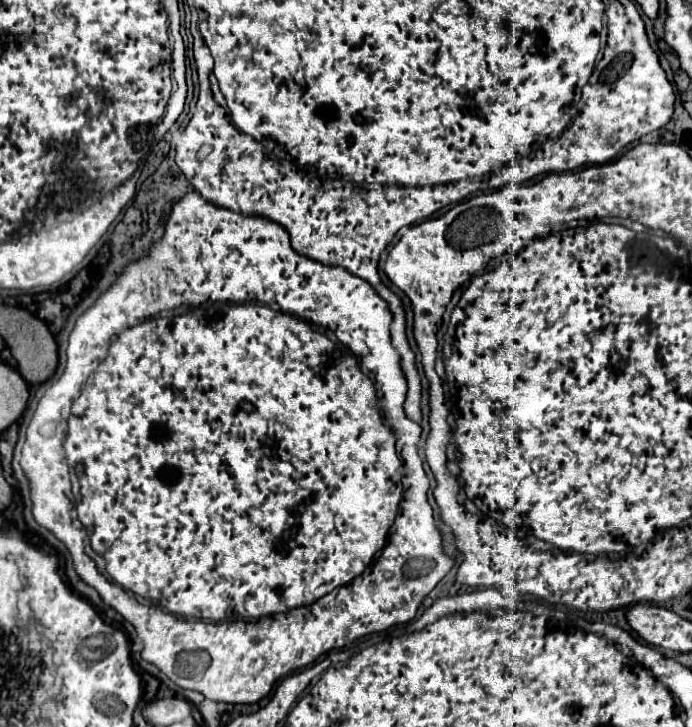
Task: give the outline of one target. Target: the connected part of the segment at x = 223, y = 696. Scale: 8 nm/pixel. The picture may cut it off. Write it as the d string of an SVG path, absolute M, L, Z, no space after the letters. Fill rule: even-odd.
M190 191L190 193L186 193L186 197L182 197L180 201L176 201L176 205L172 207L172 213L170 213L170 217L168 217L168 221L166 221L166 227L164 227L164 235L162 235L162 239L158 239L158 241L154 241L152 245L150 245L150 251L148 251L148 255L142 255L140 259L134 259L134 261L130 261L124 269L122 269L122 273L118 275L118 279L96 299L96 303L92 305L92 307L88 307L80 317L78 317L78 321L76 321L76 325L74 325L74 329L72 329L72 333L70 333L70 343L68 343L68 361L66 361L66 369L64 369L64 373L62 373L62 377L52 385L52 387L48 387L46 389L46 393L44 393L44 397L38 401L38 407L36 407L36 411L34 411L34 417L32 417L32 421L30 421L30 425L28 425L28 429L26 429L26 443L24 443L24 447L22 447L22 459L20 459L20 465L22 465L22 471L24 471L24 475L26 475L26 479L28 479L28 483L30 483L30 499L32 499L32 515L34 515L34 521L40 525L40 527L44 527L44 529L48 529L50 533L54 533L54 537L58 539L58 541L62 541L64 543L64 547L68 549L68 553L72 555L72 563L74 563L74 569L76 569L76 573L80 575L80 579L84 581L84 583L88 583L92 589L96 589L98 593L100 593L100 597L102 597L102 601L108 605L108 607L112 607L116 613L120 613L134 629L136 629L136 633L138 633L138 637L142 639L142 659L144 661L148 661L148 663L152 663L152 665L156 665L164 675L168 675L168 679L172 679L178 687L182 687L182 689L192 689L192 691L198 691L198 693L202 693L204 697L208 697L210 701L216 701L216 703L232 703L232 705L252 705L252 703L256 703L256 701L260 701L262 697L266 697L270 691L272 691L272 687L276 685L276 681L278 679L282 679L282 677L286 677L288 673L292 673L292 671L296 671L296 669L302 669L302 667L306 667L306 665L310 665L310 663L314 663L318 657L322 657L324 653L328 653L328 651L332 651L332 649L342 649L344 645L348 645L348 643L352 643L354 639L358 639L358 637L364 637L364 635L368 635L368 633L376 633L380 631L384 631L388 629L388 627L392 627L394 625L398 625L398 623L406 623L406 621L410 621L410 619L414 619L414 615L416 615L416 611L418 611L418 607L420 607L420 603L422 603L422 599L438 585L438 581L452 569L452 565L454 565L454 557L452 555L448 555L448 553L444 553L444 547L442 547L442 533L440 533L440 529L436 527L436 521L434 521L434 511L432 511L432 505L428 503L428 489L430 489L430 479L428 479L428 475L426 475L426 471L424 471L424 461L422 461L422 457L420 457L420 453L418 453L418 447L420 447L420 435L422 435L422 427L418 425L418 423L414 423L414 421L410 421L408 417L406 417L406 413L404 413L404 401L406 401L406 391L408 391L408 385L406 385L406 377L404 377L404 371L402 371L402 367L400 367L400 355L398 355L398 351L394 349L394 345L392 345L392 339L390 339L390 323L392 323L392 313L390 313L390 309L388 309L388 303L376 293L376 289L372 289L372 285L368 285L366 281L362 281L360 277L356 277L356 275L352 275L352 273L348 273L346 269L340 269L340 267L330 267L330 265L320 265L318 261L312 261L312 259L308 259L308 257L300 257L294 249L292 249L292 245L290 245L290 237L288 237L288 231L282 227L282 225L276 225L274 221L266 221L266 217L248 217L248 215L242 215L242 213L236 213L236 211L228 211L228 209L224 209L224 207L218 207L218 205L214 205L214 203L210 203L210 201L206 201L198 191ZM258 303L278 303L280 305L280 309L282 311L286 311L286 313L280 313L280 311L274 311L274 309L270 309L268 305L258 305ZM180 307L192 307L192 309L188 309L186 313L180 313L180 315L170 315L170 317L156 317L156 315L160 315L160 313L164 313L164 311L174 311L174 309L180 309ZM316 327L328 327L328 329L332 329L334 333L336 333L336 337L344 343L334 343L330 337L326 337L322 331L318 331ZM390 527L396 527L396 531L390 535L390 539L388 539L388 531L390 531ZM88 539L90 539L90 547L98 553L98 555L102 555L102 559L106 561L106 567L104 567L104 571L106 571L106 575L114 581L114 583L118 583L120 587L116 587L112 581L108 581L108 577L104 575L104 573L100 573L98 571L98 567L94 565L94 561L84 553L84 545L88 543ZM380 551L380 557L376 559L376 563L374 565L370 565L372 563L372 559L374 559L374 555ZM126 591L132 591L134 595L140 595L140 597L146 597L146 599L150 599L154 605L158 605L158 607L154 607L154 605L142 605L142 603L138 603L136 599L130 599L130 595L126 593Z

